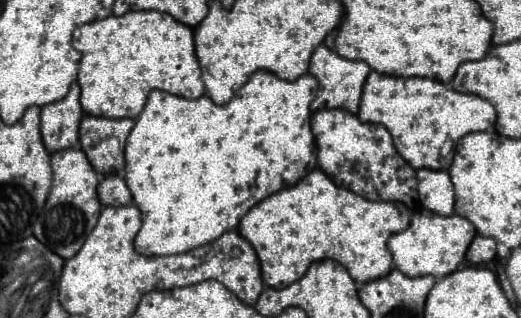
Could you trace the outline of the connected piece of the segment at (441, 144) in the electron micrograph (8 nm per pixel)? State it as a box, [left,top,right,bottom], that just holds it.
[358,72,496,170]

